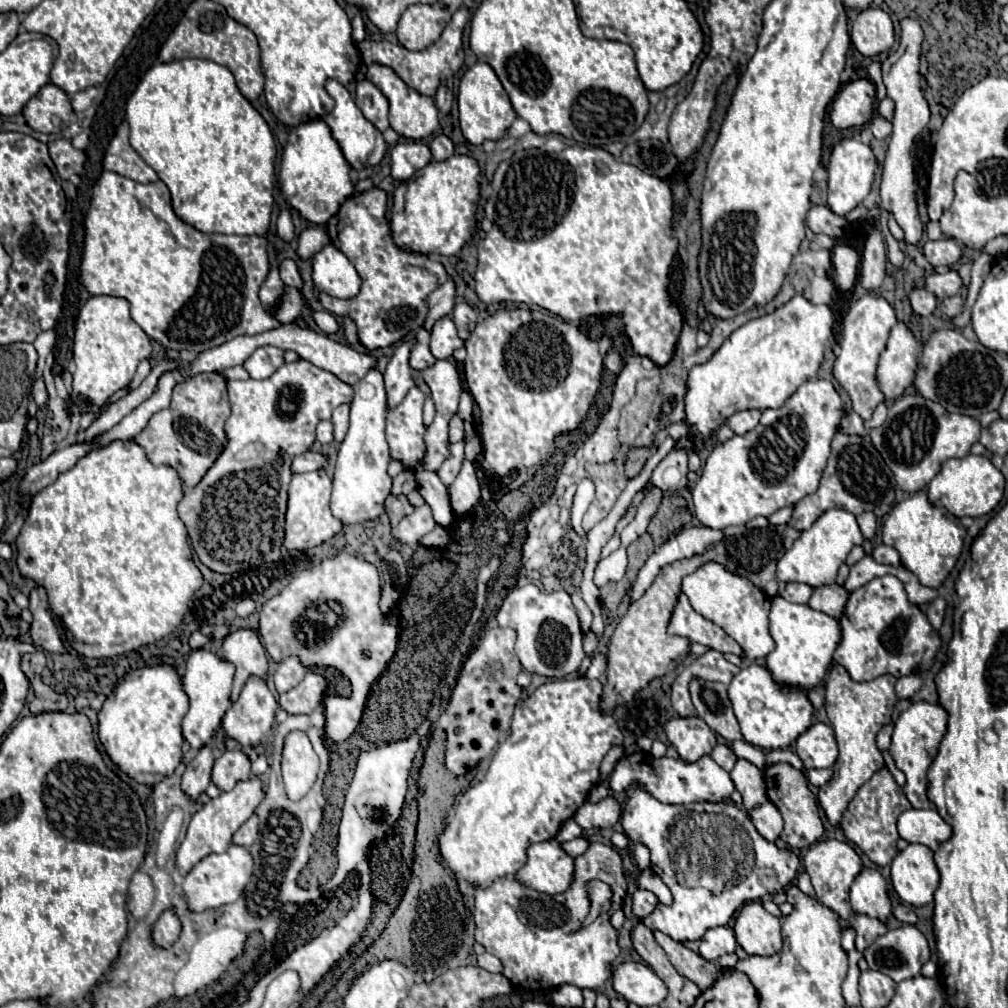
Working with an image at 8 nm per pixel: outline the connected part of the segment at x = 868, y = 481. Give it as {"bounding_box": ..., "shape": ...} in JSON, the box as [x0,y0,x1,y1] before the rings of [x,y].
{"bounding_box":[787,432,895,530],"shape":[[[837,432],[831,442],[831,456],[823,470],[823,478],[817,492],[805,496],[793,506],[793,514],[787,524],[797,530],[807,530],[825,510],[843,508],[859,516],[861,512],[875,510],[881,504],[893,504],[893,500],[895,500],[895,478],[893,472],[883,462],[881,454],[875,450],[875,446],[871,442],[865,442],[861,436]]]}

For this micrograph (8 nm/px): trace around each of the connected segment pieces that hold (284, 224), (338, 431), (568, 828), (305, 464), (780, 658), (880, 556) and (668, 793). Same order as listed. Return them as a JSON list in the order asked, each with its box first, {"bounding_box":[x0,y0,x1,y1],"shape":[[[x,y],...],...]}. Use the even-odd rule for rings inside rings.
[{"bounding_box":[277,206,293,242],"shape":[[[283,206],[279,210],[279,218],[277,218],[277,234],[289,242],[293,238],[293,222],[291,222],[291,214],[289,214],[289,208]]]},{"bounding_box":[331,404,349,442],"shape":[[[341,404],[333,410],[333,416],[331,416],[331,422],[333,422],[333,438],[335,442],[343,442],[345,438],[345,432],[349,428],[349,404]]]},{"bounding_box":[557,820,581,842],"shape":[[[569,820],[565,822],[565,826],[561,826],[561,830],[557,832],[557,842],[567,842],[567,840],[573,840],[581,834],[581,826],[577,826],[575,820]]]},{"bounding_box":[291,450,327,474],"shape":[[[309,450],[309,452],[305,452],[305,454],[297,456],[297,458],[293,458],[291,472],[293,472],[293,474],[299,474],[299,472],[311,472],[311,470],[323,468],[325,464],[327,464],[327,458],[325,458],[323,454]]]},{"bounding_box":[765,596,841,688],"shape":[[[773,596],[771,600],[771,636],[777,648],[765,658],[767,670],[773,674],[773,680],[779,686],[789,688],[813,688],[817,686],[831,668],[833,652],[841,640],[839,622],[823,612],[817,612],[805,604],[787,602],[781,596]]]},{"bounding_box":[873,544,901,566],"shape":[[[879,544],[873,550],[873,558],[879,564],[889,564],[889,566],[899,566],[901,564],[901,558],[899,558],[897,550],[893,550],[893,546],[885,546],[885,544]]]},{"bounding_box":[609,752,735,804],"shape":[[[635,752],[623,756],[609,780],[613,792],[627,790],[633,782],[637,782],[643,790],[649,790],[653,798],[665,804],[691,804],[691,802],[723,802],[735,790],[729,774],[711,760],[711,756],[699,758],[697,762],[681,762],[681,758],[653,758],[649,752]]]}]

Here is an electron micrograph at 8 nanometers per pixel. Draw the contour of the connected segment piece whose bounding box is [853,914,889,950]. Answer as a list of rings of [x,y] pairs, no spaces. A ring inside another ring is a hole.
[[[855,914],[853,928],[857,932],[855,944],[859,950],[865,950],[877,936],[883,936],[889,930],[883,922],[877,922],[877,918],[865,918],[865,914]]]

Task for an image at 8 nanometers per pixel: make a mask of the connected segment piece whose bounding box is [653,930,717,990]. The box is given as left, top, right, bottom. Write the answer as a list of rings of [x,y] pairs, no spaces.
[[[655,930],[653,934],[655,934],[657,944],[665,950],[671,964],[675,966],[675,970],[681,976],[695,982],[699,986],[699,990],[707,990],[709,986],[713,986],[713,982],[717,980],[717,966],[713,962],[701,958],[697,952],[689,950],[681,942],[675,942],[673,938],[665,936],[659,930]]]

